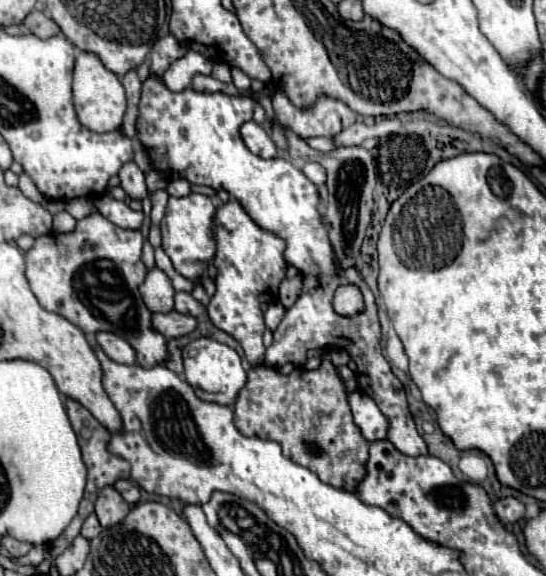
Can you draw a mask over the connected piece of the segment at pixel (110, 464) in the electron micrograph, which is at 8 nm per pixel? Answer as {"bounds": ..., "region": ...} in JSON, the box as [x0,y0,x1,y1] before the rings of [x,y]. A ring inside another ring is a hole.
{"bounds":[49,399,129,557],"region":[[[67,399],[67,415],[69,415],[69,421],[73,425],[73,431],[75,431],[75,435],[79,439],[79,447],[81,447],[81,453],[83,453],[83,463],[87,465],[87,487],[85,487],[85,497],[83,497],[83,501],[79,505],[79,513],[73,517],[71,525],[63,531],[63,535],[49,545],[51,557],[57,557],[59,553],[63,553],[65,547],[69,547],[69,543],[79,535],[83,521],[93,513],[93,503],[97,499],[97,493],[105,485],[113,485],[117,479],[129,479],[129,463],[125,459],[121,459],[121,457],[117,457],[117,455],[113,455],[113,453],[107,451],[111,433],[83,405],[79,405],[73,399]]]}

